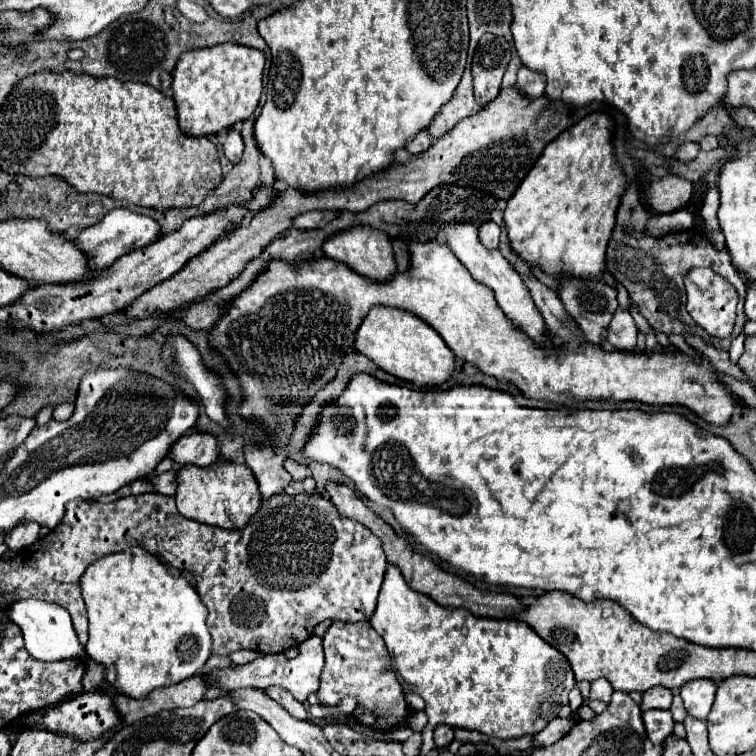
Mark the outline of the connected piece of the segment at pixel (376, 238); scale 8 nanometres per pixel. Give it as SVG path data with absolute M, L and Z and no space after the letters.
M354 226L354 228L340 230L340 232L332 234L322 244L322 250L324 250L326 256L348 264L352 270L356 270L358 274L368 276L372 280L388 280L396 272L394 252L392 252L392 246L390 246L386 234L376 230L376 228L372 228L372 226Z

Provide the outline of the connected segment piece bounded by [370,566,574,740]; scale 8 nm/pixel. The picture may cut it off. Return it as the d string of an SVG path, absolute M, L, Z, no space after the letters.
M388 566L386 568L386 576L384 576L384 582L382 582L382 588L380 588L380 596L377 599L376 612L370 618L370 624L382 636L382 640L386 642L386 648L390 652L390 658L392 658L394 668L400 674L402 682L408 684L408 686L404 686L404 692L416 692L416 694L420 694L424 698L424 702L426 702L426 710L424 712L428 716L428 724L432 724L432 726L442 722L442 724L448 724L452 728L468 728L468 730L476 730L480 734L486 734L486 736L492 736L492 738L502 738L502 740L506 740L506 738L520 738L520 736L526 736L526 734L534 736L534 734L538 734L548 724L548 720L552 718L550 714L558 714L560 708L568 704L568 692L574 686L572 668L570 668L568 660L564 658L564 654L560 654L548 642L544 642L538 634L534 634L534 630L528 624L524 624L524 622L520 622L516 618L490 618L490 620L488 618L476 618L472 612L468 612L464 608L440 606L432 598L412 590L406 584L402 572L396 566Z

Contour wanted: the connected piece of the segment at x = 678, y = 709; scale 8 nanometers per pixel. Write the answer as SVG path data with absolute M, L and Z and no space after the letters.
M678 690L674 692L674 702L672 702L670 712L672 712L672 716L674 716L674 720L676 720L676 722L684 722L684 718L688 716L688 712L684 710L684 704L682 704L682 698L680 698Z

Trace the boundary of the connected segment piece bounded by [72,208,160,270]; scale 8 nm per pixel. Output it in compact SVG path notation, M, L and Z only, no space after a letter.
M114 208L110 210L98 224L94 226L88 226L84 228L82 232L78 232L72 240L76 242L76 246L80 250L84 250L92 260L90 264L96 266L96 268L108 268L112 266L120 256L124 254L130 254L132 250L136 248L142 248L142 246L148 246L152 244L156 238L160 236L160 224L150 218L150 216L144 216L144 214L136 214L132 210L126 210L126 208Z

